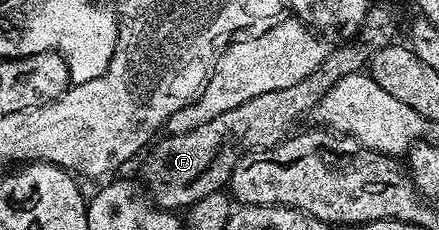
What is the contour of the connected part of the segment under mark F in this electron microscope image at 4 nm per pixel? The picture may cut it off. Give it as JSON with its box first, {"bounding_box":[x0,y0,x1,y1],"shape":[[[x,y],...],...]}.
{"bounding_box":[143,38,373,211],"shape":[[[356,38],[353,43],[332,48],[322,61],[322,67],[292,87],[254,96],[191,132],[168,134],[165,139],[156,140],[143,163],[143,175],[149,181],[147,189],[155,204],[177,211],[197,203],[205,195],[220,192],[230,182],[232,169],[244,153],[271,148],[286,140],[296,121],[314,110],[333,83],[368,66],[373,52],[370,42]]]}

